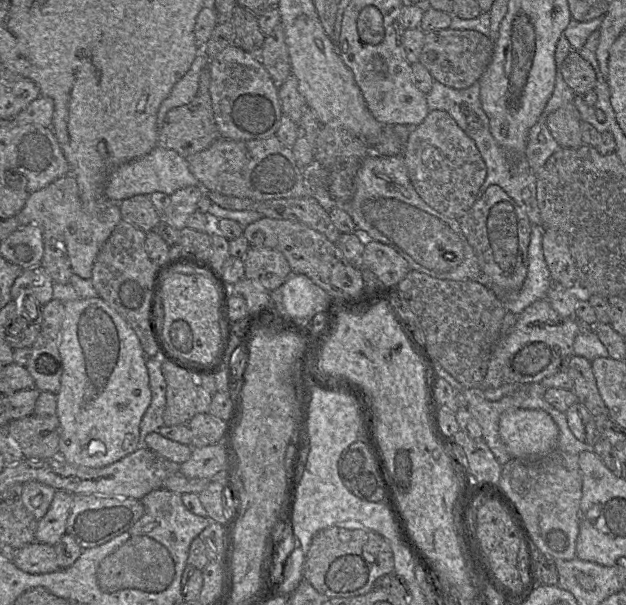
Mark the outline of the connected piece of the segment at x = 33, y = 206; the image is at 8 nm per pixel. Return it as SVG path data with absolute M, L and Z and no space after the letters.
M71 174L31 193L24 208L16 217L20 227L38 225L44 235L57 239L66 251L72 272L82 279L91 279L93 265L99 251L122 221L119 203L116 202L109 202L101 214L87 214L79 197L77 182Z

